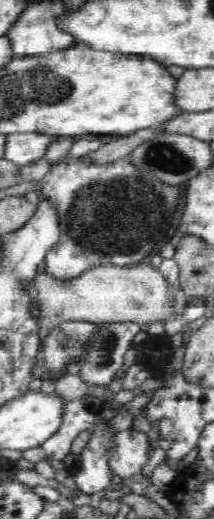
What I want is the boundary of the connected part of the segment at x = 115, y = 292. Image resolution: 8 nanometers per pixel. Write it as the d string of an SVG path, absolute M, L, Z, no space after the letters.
M149 262L139 268L123 268L100 265L69 282L52 279L47 272L39 270L34 277L33 287L39 299L39 340L65 321L87 321L99 325L105 322L165 322L173 316L173 294L169 292L165 278Z

